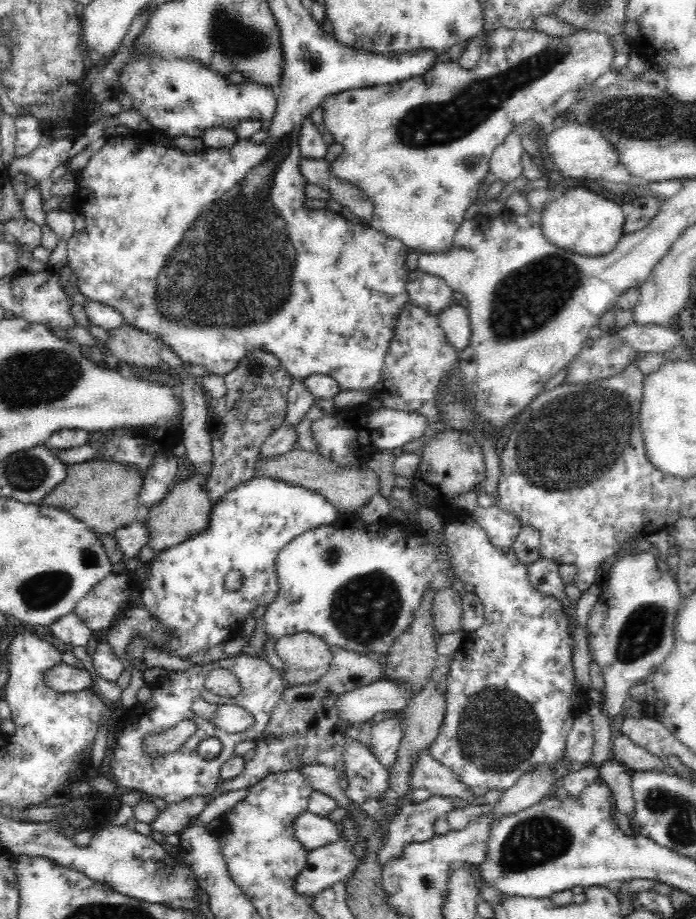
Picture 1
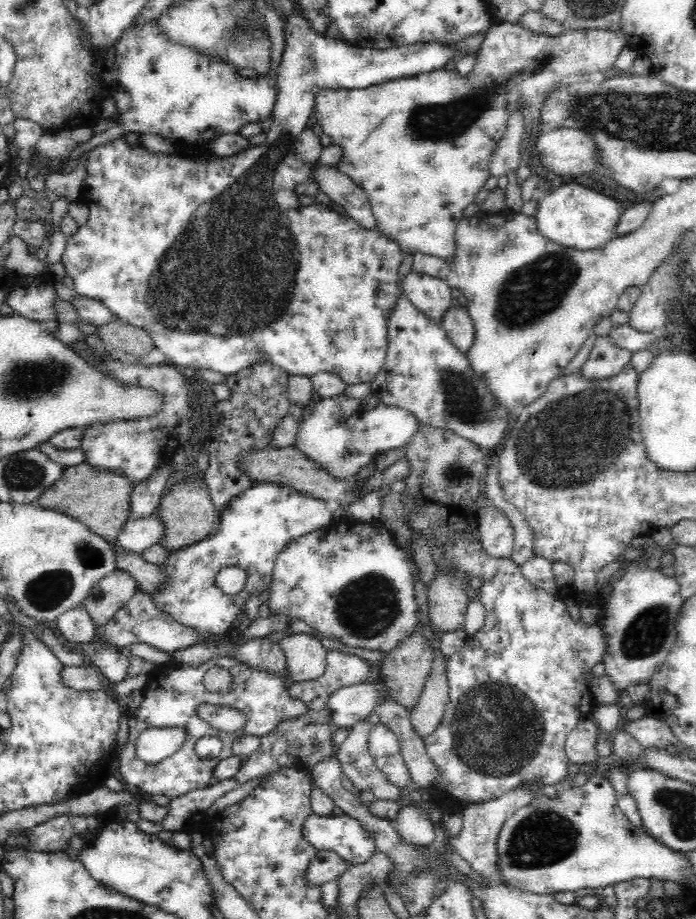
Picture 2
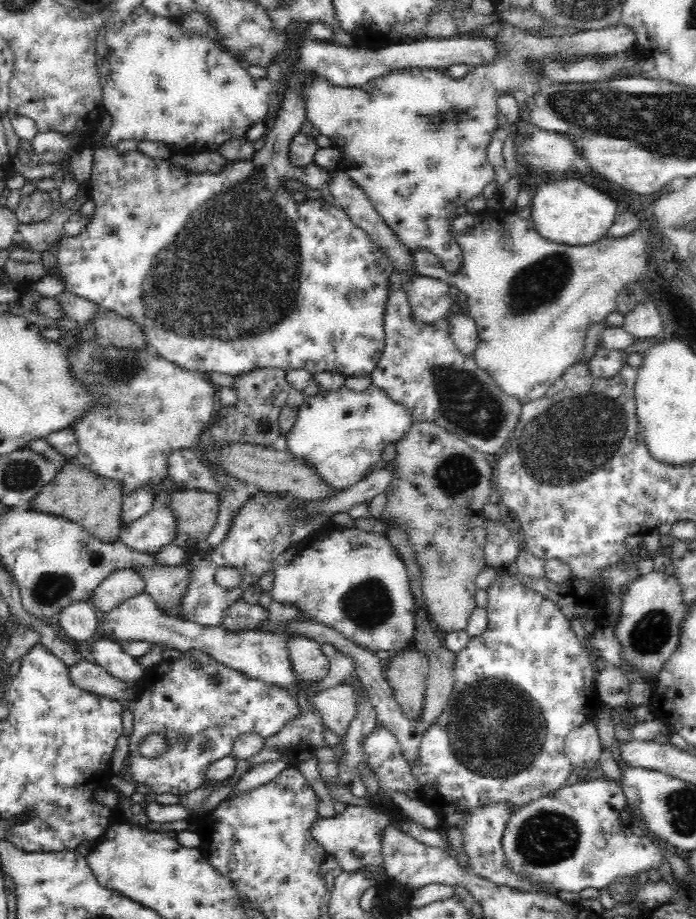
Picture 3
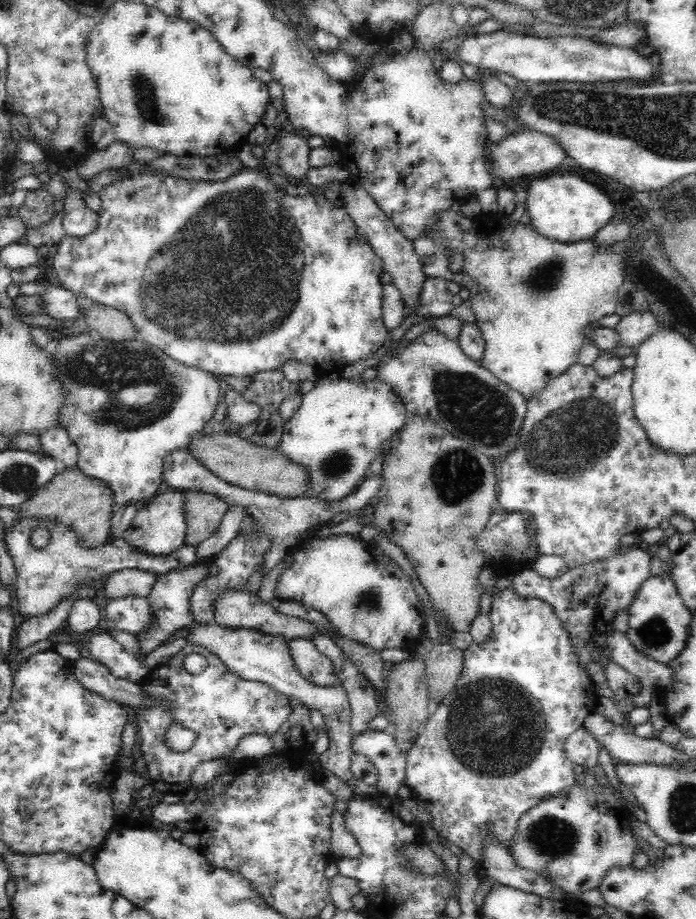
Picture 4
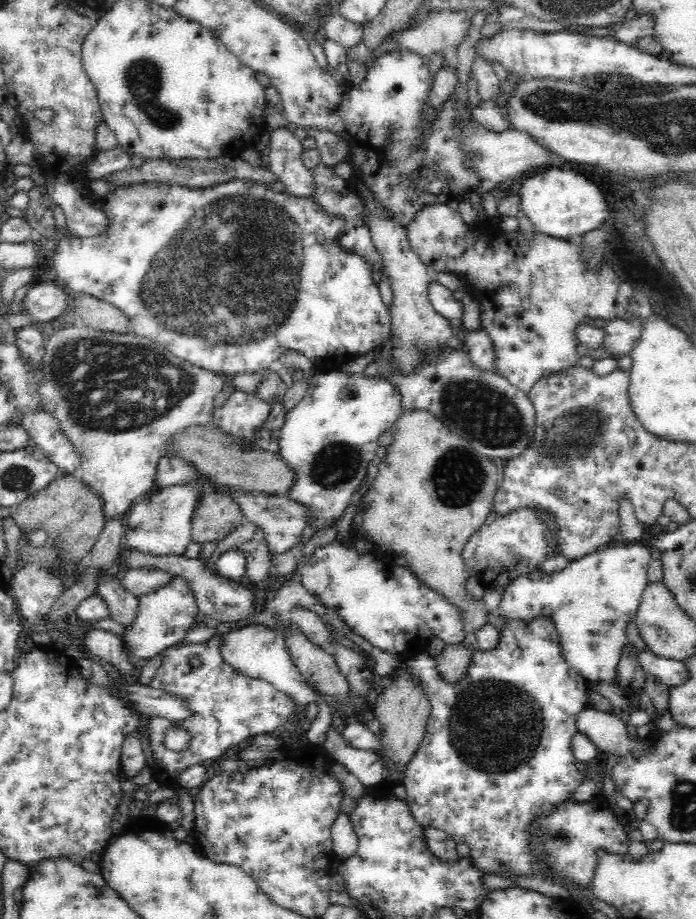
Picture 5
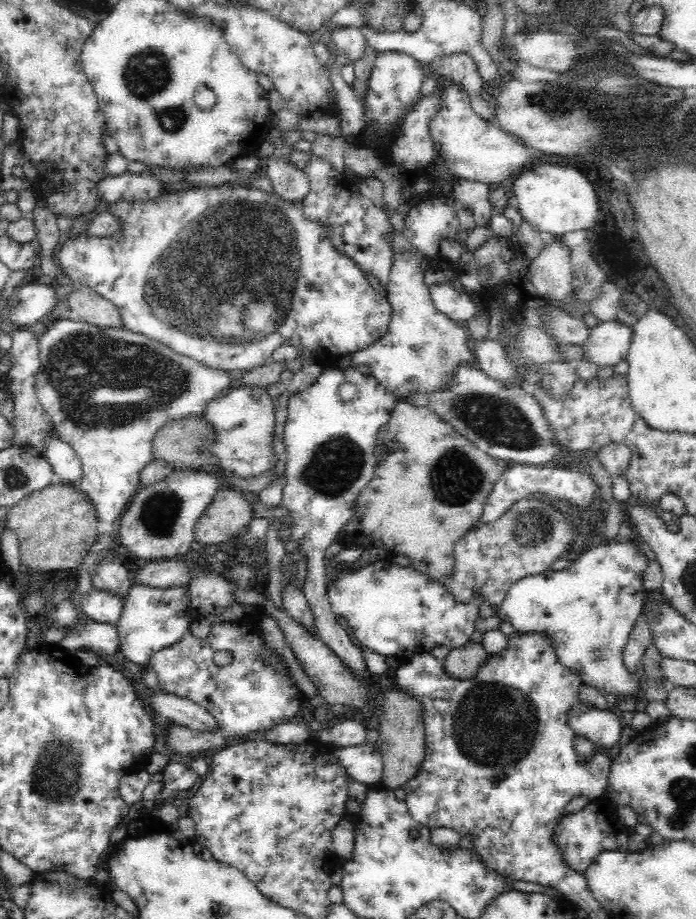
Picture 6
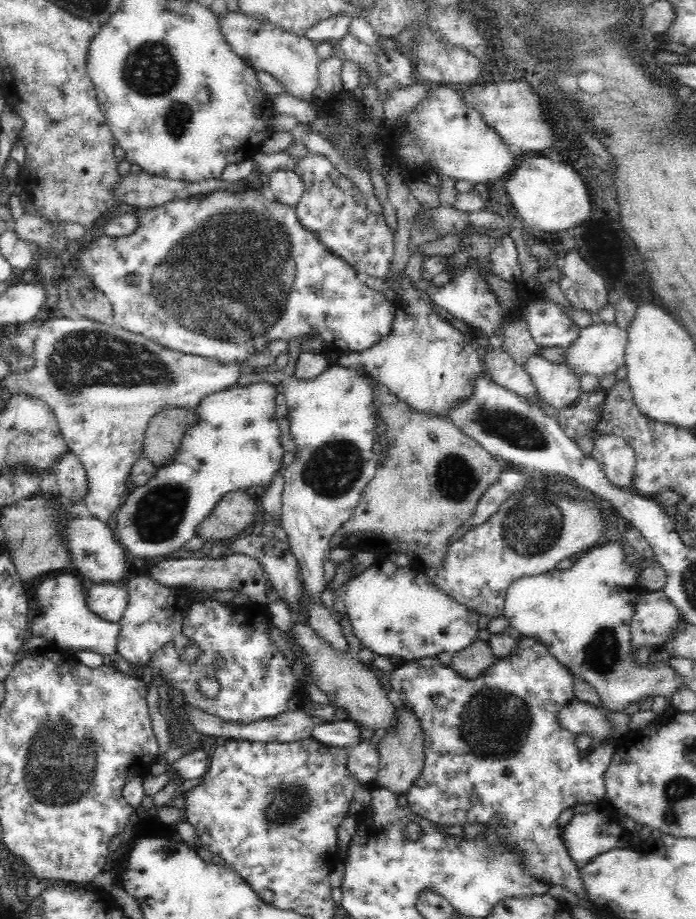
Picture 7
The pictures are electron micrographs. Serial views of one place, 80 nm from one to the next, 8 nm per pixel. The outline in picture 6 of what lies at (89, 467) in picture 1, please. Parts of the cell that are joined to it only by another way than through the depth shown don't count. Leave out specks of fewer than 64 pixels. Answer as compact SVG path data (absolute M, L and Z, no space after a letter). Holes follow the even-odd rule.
M69 481L52 483L46 486L46 488L43 488L43 490L26 496L21 502L18 502L18 504L15 504L12 508L7 509L7 511L8 524L4 524L3 526L8 526L10 530L14 530L14 532L18 534L18 540L20 540L20 562L22 562L21 567L19 568L21 575L30 575L33 572L40 572L40 570L68 570L68 568L71 568L76 571L82 560L84 560L85 556L87 555L87 552L92 550L92 546L95 544L97 536L100 536L96 523L97 515L95 514L95 509L92 507L91 501L87 499L86 494L80 491L78 484L74 485L74 483Z

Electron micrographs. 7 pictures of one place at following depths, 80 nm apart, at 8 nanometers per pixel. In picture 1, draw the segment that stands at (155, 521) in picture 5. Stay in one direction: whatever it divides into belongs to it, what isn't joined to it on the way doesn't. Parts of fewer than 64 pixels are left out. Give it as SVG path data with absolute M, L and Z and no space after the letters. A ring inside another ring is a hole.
M134 520L125 527L120 527L113 532L114 540L120 547L122 553L122 562L112 564L110 574L121 575L126 572L126 563L134 557L139 556L140 549L148 544L149 532L146 523Z

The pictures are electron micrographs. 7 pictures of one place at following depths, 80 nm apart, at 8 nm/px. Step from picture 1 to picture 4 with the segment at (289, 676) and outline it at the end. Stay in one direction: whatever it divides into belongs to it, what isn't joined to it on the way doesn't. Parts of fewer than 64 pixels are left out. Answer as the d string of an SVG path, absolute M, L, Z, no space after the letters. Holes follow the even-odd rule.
M295 637L289 639L288 643L294 666L302 677L318 687L333 687L334 684L338 684L333 661L322 654L311 639Z

